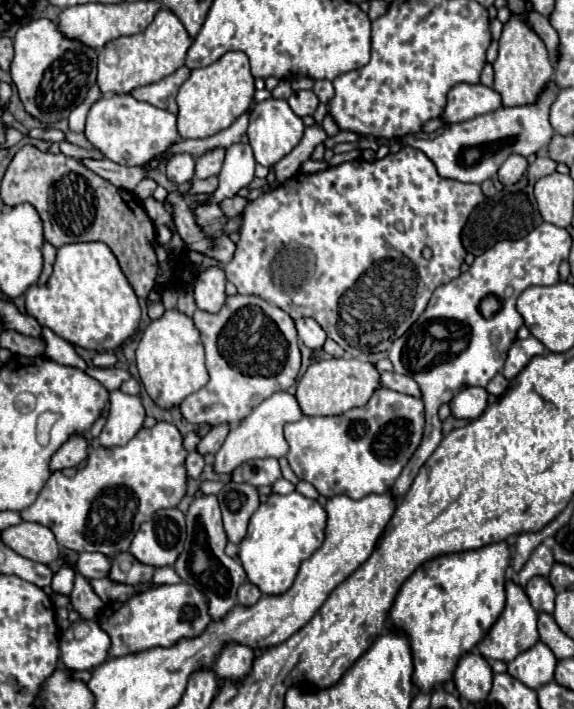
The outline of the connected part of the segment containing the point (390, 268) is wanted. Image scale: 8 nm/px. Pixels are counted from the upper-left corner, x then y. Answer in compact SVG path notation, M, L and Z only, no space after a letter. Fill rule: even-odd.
M404 146L398 154L388 154L386 158L376 160L372 164L358 158L358 160L352 160L352 162L338 164L334 168L326 168L322 172L296 174L294 178L280 184L278 188L274 188L274 190L262 194L260 198L252 200L244 208L244 212L242 212L244 224L242 224L242 230L240 230L240 240L236 244L236 254L234 254L232 262L228 262L224 266L224 272L226 272L226 278L238 288L238 294L260 296L260 298L276 304L278 308L282 308L294 320L304 318L304 316L314 318L326 330L328 338L338 342L354 358L360 358L362 354L390 350L392 342L396 338L400 338L418 320L418 316L424 312L432 292L438 286L444 286L444 284L448 284L448 282L452 282L454 278L460 276L460 266L466 258L466 252L464 252L462 242L460 242L460 230L464 228L464 222L468 220L468 214L480 202L484 202L484 194L482 194L478 184L464 184L464 182L440 178L436 174L436 168L432 166L432 162L426 158L426 154L420 154L420 150L412 150L410 146ZM396 222L402 222L404 230L398 230ZM424 248L430 248L430 252L432 252L430 258L424 258L424 254L422 254Z

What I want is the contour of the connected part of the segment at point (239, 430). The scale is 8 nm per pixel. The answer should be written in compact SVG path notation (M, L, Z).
M276 392L270 398L266 398L260 406L256 406L238 426L234 426L228 434L228 438L224 440L222 448L216 452L214 456L214 472L218 474L232 474L242 462L246 460L254 460L254 458L282 458L288 452L288 442L284 440L282 428L288 422L296 422L302 418L300 406L296 402L296 398L288 392Z

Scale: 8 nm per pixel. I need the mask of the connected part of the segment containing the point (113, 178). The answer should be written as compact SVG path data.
M82 158L82 164L96 172L98 176L102 176L104 180L108 180L110 184L114 184L116 188L122 188L122 190L134 190L136 184L144 178L144 166L138 166L138 168L128 168L128 166L120 166L112 160L94 160L94 158Z

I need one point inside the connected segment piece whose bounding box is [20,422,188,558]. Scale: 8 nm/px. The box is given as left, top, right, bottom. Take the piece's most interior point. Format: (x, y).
(99, 509)

